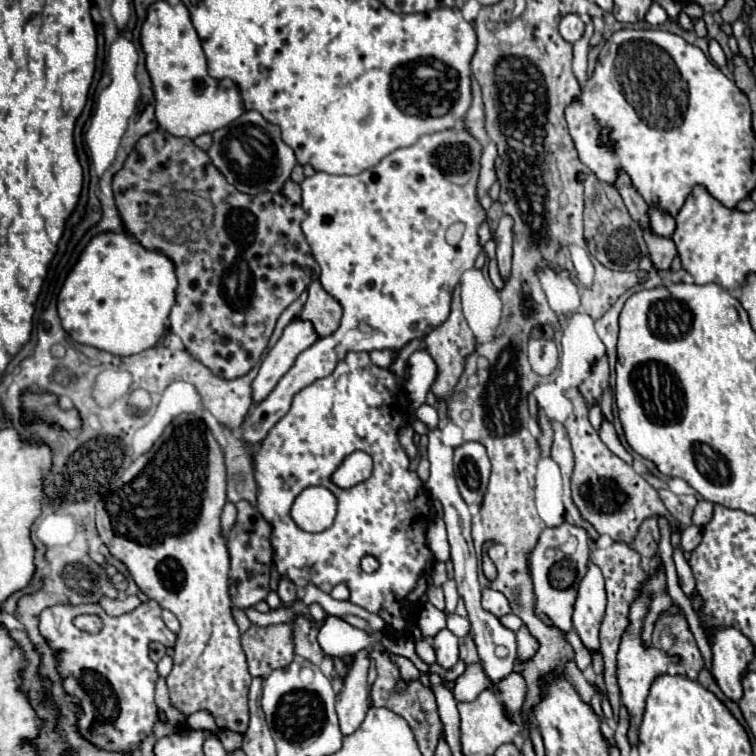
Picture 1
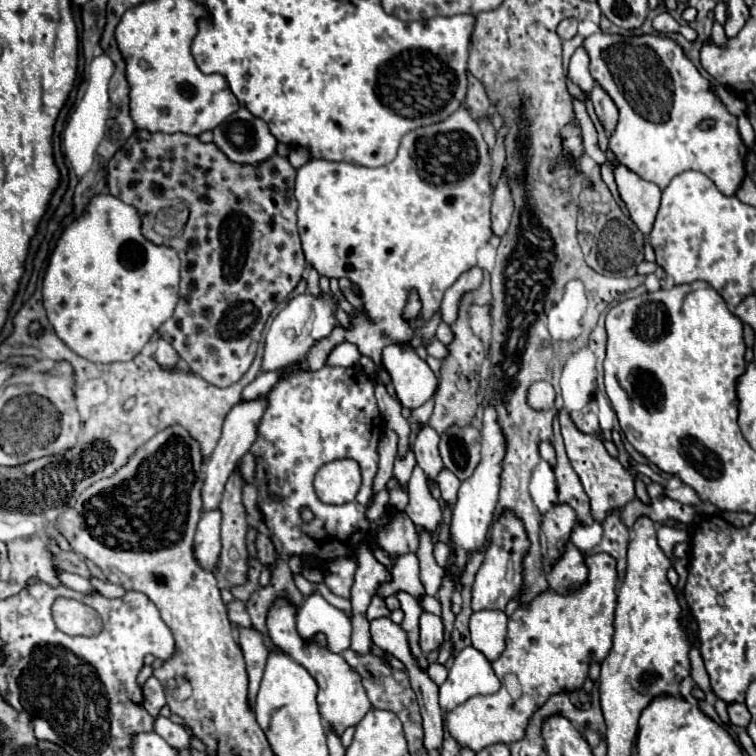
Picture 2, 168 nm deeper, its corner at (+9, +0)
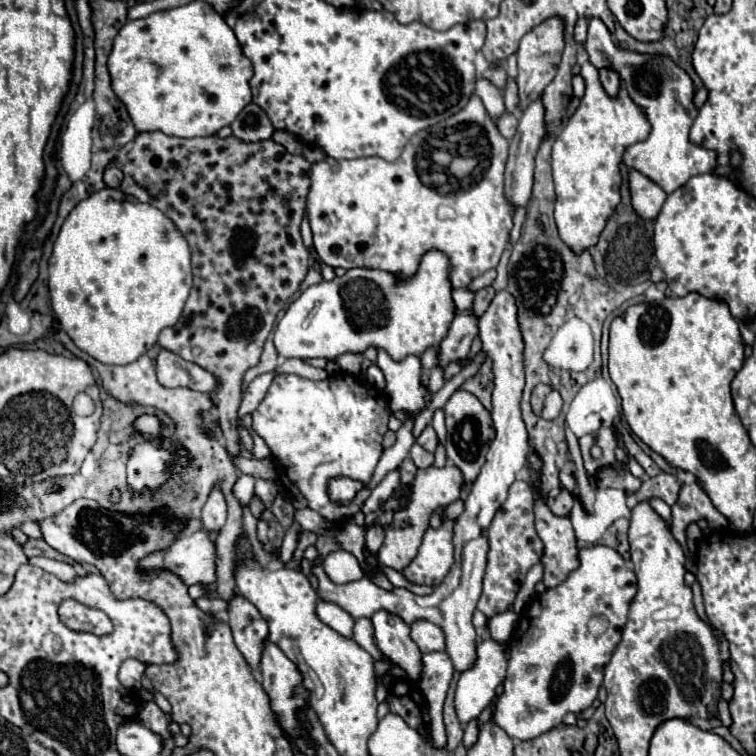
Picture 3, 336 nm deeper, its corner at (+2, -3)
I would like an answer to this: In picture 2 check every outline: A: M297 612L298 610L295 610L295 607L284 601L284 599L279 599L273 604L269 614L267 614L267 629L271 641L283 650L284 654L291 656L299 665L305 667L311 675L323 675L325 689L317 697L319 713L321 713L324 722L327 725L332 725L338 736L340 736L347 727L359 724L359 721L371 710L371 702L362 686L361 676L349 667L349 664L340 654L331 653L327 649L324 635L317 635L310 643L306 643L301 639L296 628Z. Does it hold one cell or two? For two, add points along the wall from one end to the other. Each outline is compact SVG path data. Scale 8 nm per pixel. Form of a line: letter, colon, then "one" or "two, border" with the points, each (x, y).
A: one

